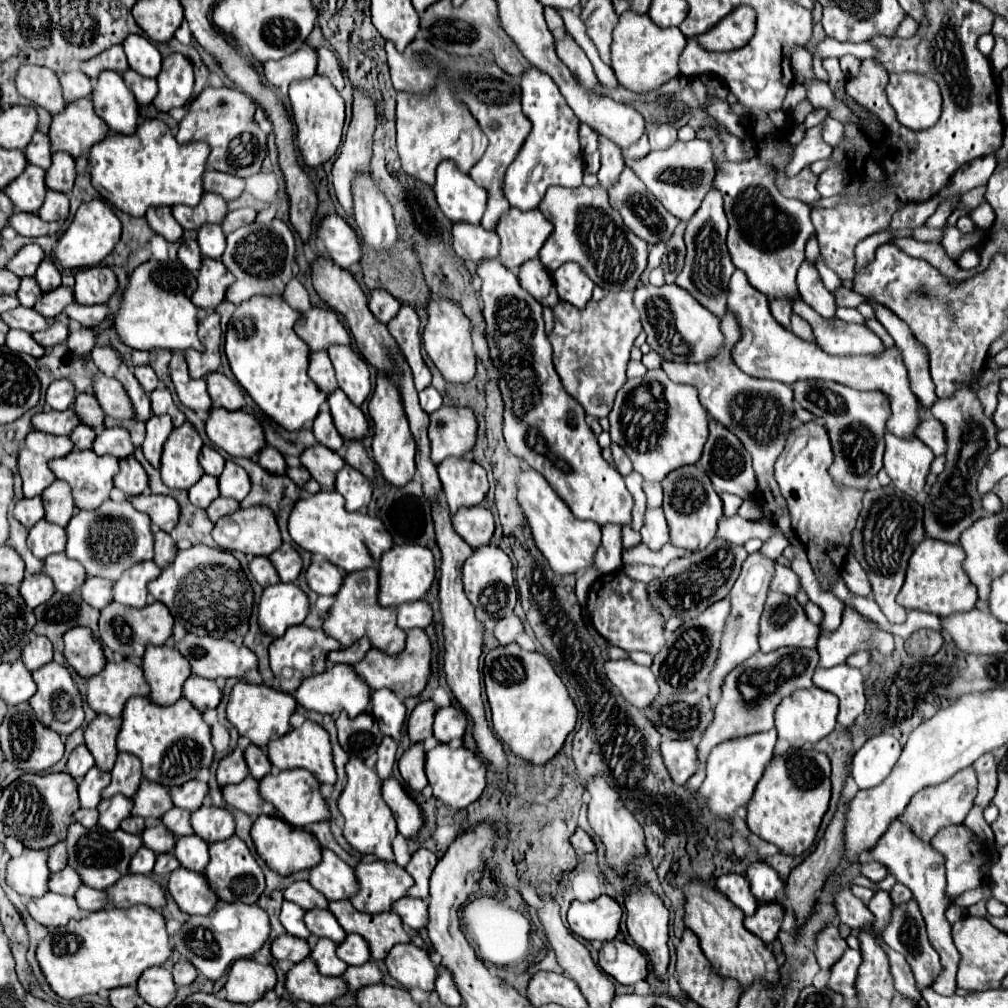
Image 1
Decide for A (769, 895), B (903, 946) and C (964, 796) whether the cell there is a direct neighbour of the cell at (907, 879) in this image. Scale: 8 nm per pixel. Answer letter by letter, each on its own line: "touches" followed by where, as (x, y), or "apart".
A: apart
B: touches (929, 940)
C: touches (914, 831)

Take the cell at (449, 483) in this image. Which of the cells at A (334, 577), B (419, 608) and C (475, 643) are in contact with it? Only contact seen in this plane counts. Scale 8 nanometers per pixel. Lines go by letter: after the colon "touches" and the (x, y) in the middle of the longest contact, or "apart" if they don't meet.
A: apart
B: apart
C: touches (446, 503)

